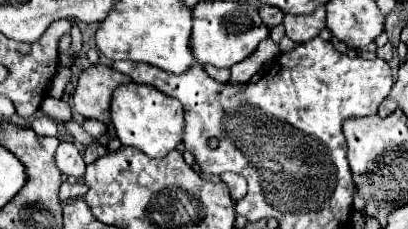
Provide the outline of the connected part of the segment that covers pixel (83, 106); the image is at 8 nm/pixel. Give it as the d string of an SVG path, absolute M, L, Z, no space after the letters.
M92 65L82 71L72 93L74 109L86 119L110 123L110 97L116 87L126 83L132 83L128 75L122 75L108 65Z

